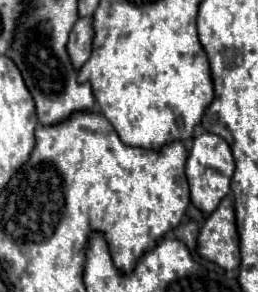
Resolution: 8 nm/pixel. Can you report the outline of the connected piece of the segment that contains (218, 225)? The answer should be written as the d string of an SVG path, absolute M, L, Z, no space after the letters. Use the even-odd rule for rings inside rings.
M225 196L217 210L203 224L199 234L199 254L225 270L239 268L239 234L231 196Z

